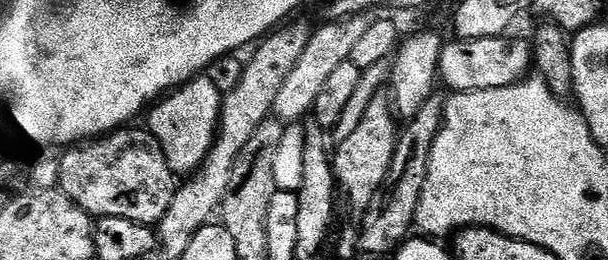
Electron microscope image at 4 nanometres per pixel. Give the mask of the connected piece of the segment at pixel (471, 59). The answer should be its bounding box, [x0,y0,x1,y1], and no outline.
[438,35,532,93]

